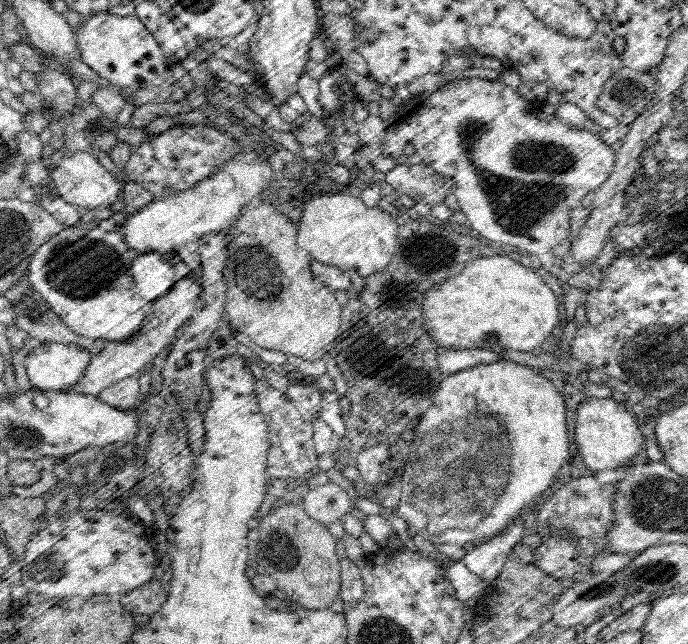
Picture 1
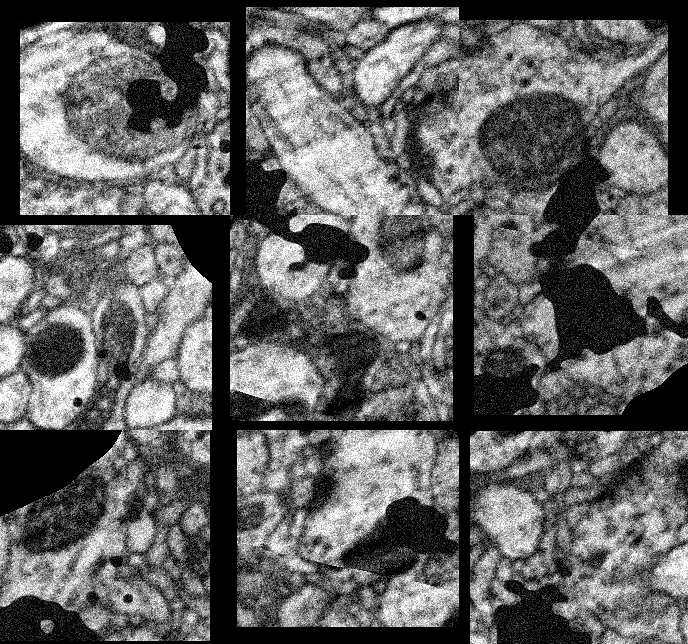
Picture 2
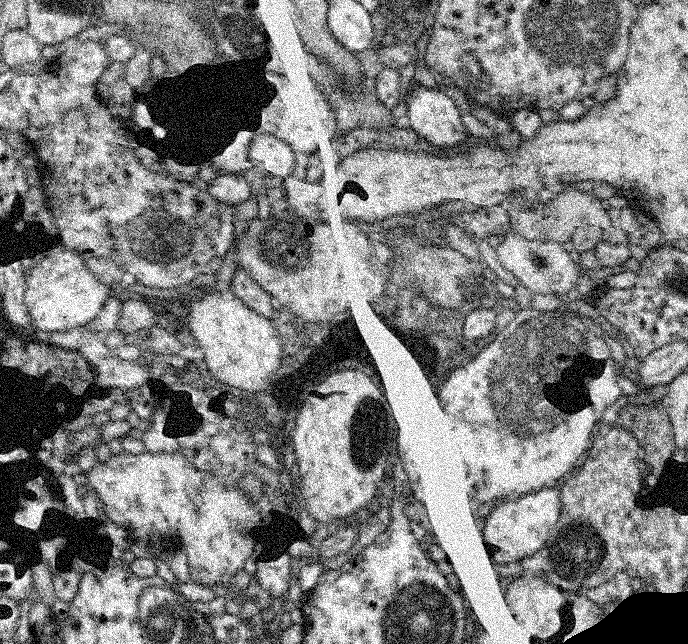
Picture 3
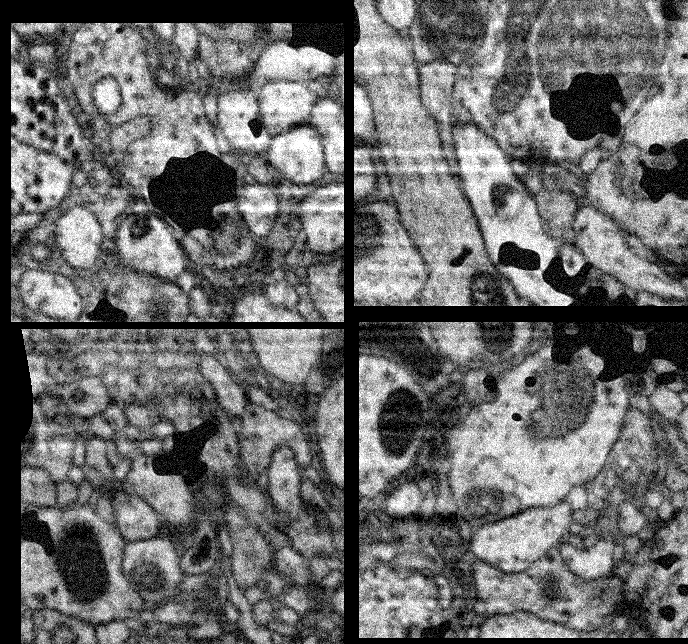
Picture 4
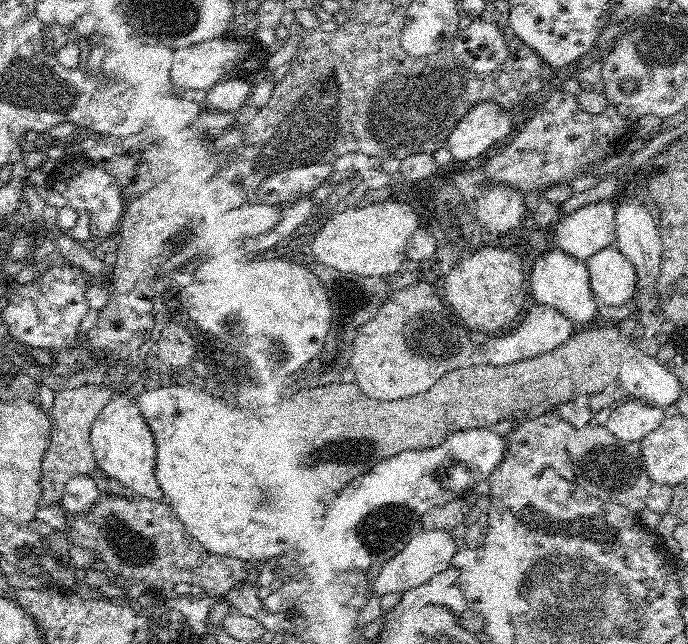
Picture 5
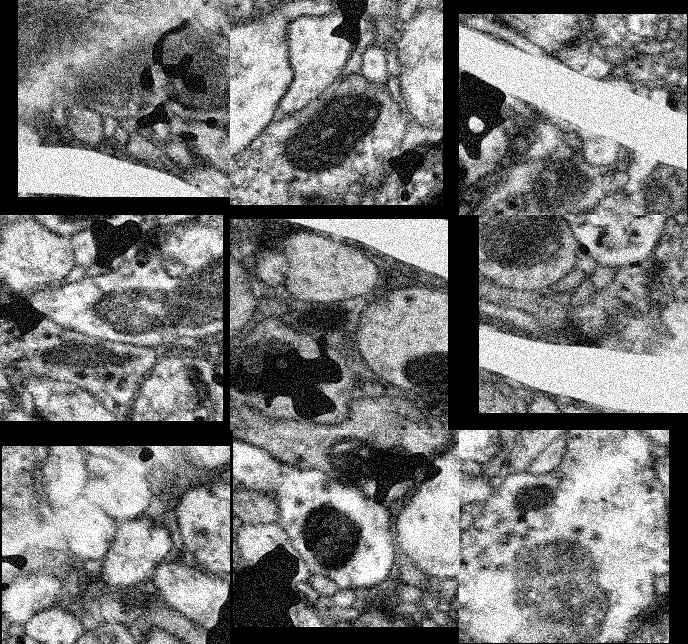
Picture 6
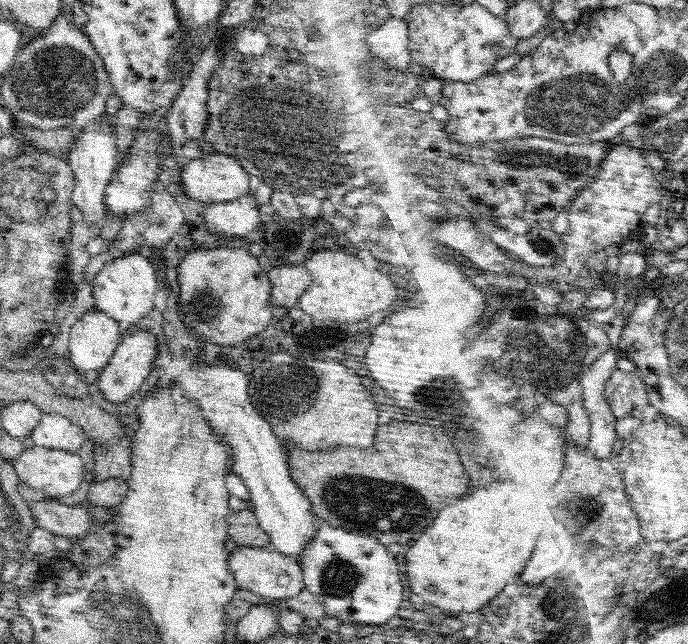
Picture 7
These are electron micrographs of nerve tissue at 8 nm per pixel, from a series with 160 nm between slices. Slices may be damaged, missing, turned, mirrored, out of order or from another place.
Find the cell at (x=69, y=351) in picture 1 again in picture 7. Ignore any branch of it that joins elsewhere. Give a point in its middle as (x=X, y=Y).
(x=55, y=432)

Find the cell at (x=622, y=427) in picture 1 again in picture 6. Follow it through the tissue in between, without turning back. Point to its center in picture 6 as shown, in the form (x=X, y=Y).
(x=320, y=46)

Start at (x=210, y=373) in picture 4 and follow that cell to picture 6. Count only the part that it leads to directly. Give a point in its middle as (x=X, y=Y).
(x=228, y=153)

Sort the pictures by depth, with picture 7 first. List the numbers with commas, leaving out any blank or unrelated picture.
7, 6, 5, 4, 3, 2, 1

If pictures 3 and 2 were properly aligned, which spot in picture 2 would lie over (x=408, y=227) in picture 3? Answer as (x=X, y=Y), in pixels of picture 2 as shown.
(x=260, y=148)

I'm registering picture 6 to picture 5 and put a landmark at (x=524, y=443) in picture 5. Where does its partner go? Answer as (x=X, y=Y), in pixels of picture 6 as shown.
(x=622, y=462)

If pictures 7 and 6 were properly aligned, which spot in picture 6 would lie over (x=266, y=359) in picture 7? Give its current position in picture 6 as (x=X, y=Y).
(x=246, y=345)

